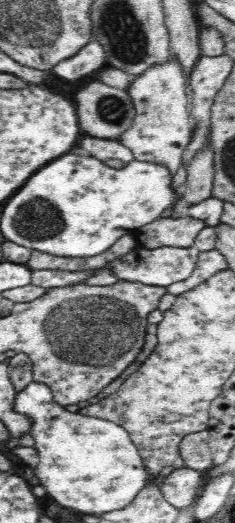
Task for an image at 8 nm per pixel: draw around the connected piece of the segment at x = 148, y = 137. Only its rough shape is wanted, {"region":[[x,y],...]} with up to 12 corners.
{"region":[[173,55],[127,88],[134,122],[118,139],[136,160],[182,164],[192,118]]}

